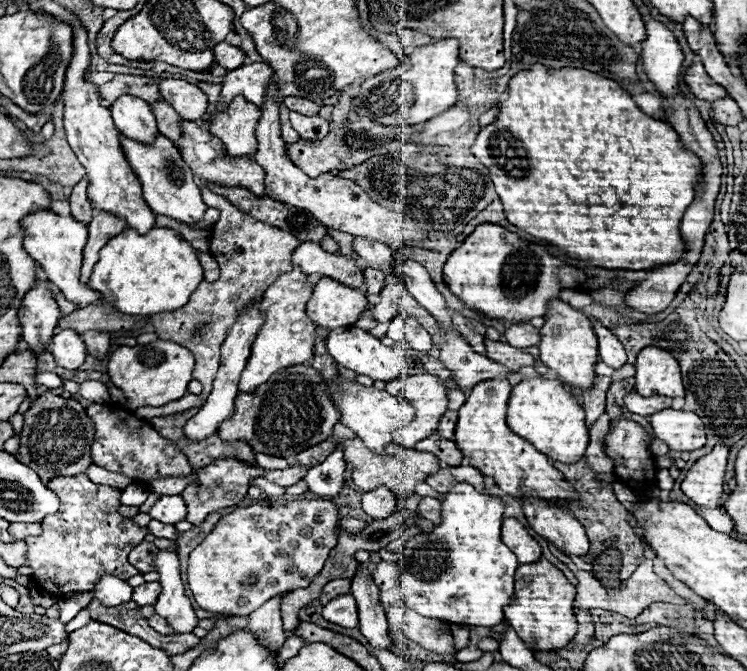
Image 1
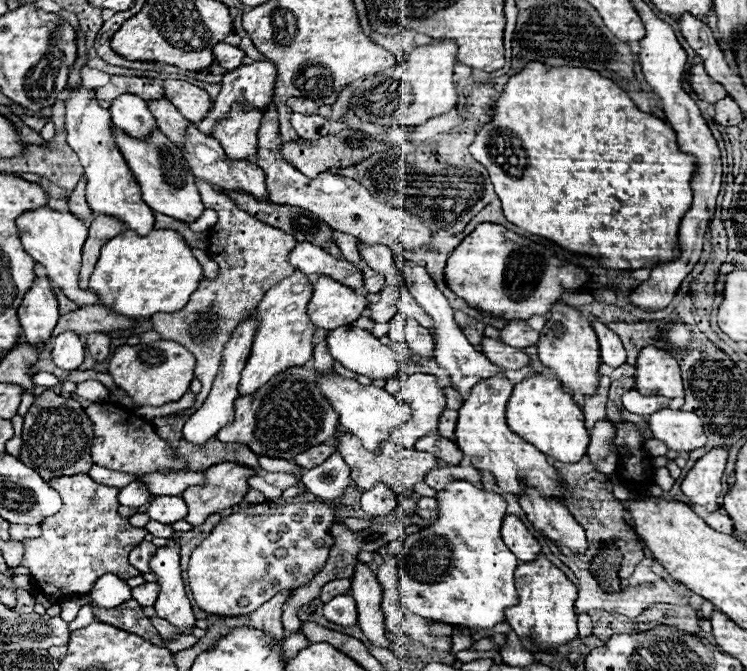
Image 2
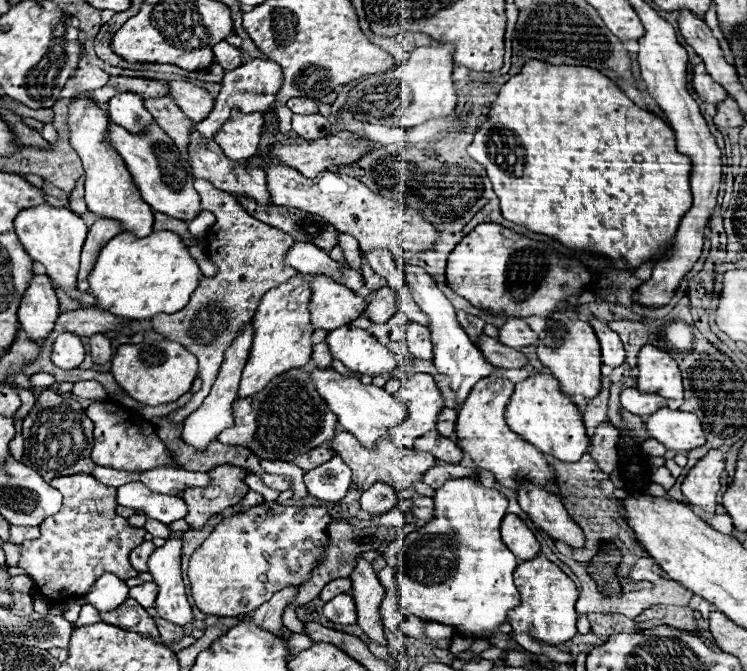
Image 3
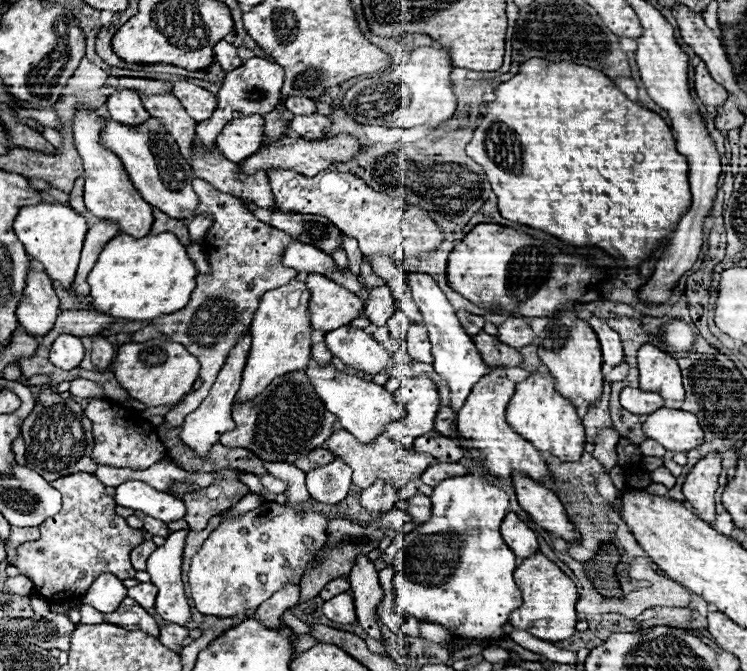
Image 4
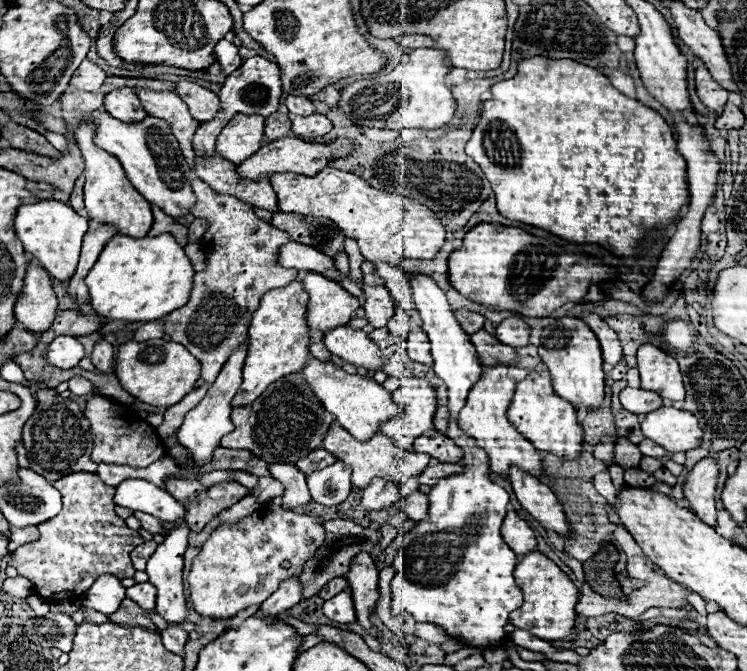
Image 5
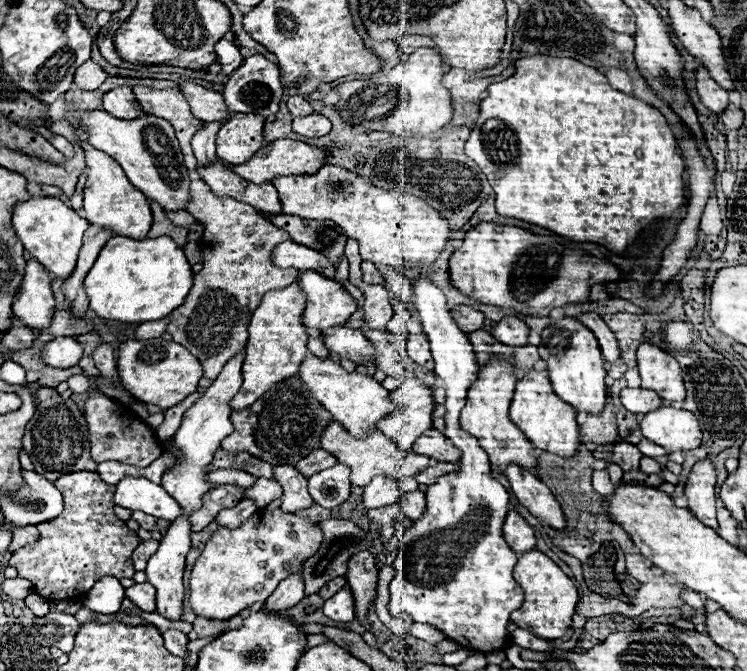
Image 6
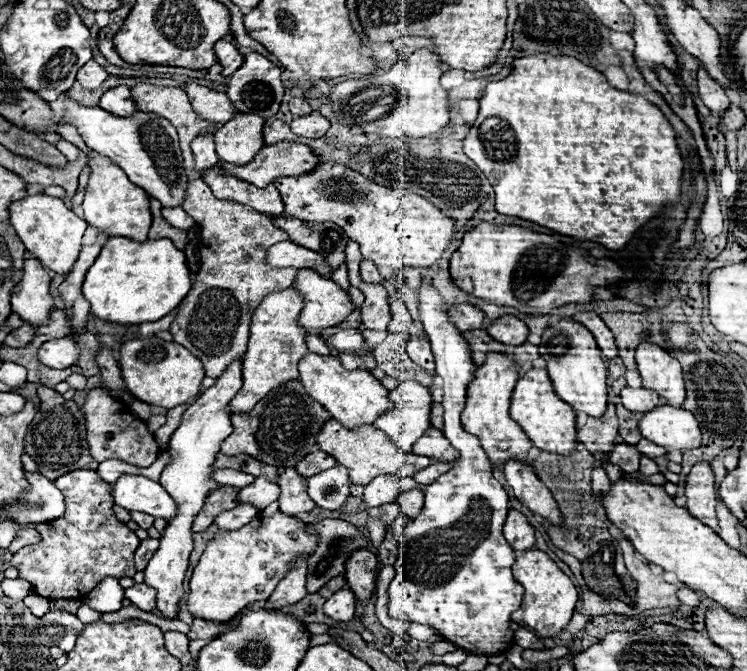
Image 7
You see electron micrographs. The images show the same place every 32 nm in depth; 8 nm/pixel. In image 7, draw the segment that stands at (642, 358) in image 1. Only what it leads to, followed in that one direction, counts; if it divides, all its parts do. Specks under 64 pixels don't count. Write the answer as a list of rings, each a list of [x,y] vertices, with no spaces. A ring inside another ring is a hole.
[[[640,344],[636,348],[636,364],[642,376],[644,388],[656,390],[672,406],[678,406],[686,398],[682,366],[660,346]]]

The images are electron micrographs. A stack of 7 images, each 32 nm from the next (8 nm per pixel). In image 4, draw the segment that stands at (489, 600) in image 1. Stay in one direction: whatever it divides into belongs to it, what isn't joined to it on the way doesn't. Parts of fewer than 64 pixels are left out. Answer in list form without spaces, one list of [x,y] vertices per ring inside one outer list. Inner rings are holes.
[[[468,450],[466,454],[474,464],[468,470],[468,474],[442,480],[432,490],[430,496],[432,500],[430,520],[402,536],[404,548],[400,550],[394,562],[398,570],[394,576],[396,612],[400,614],[406,610],[420,622],[442,624],[444,628],[450,630],[454,638],[494,644],[504,634],[502,626],[508,622],[510,612],[522,604],[522,592],[518,590],[512,578],[512,572],[516,568],[516,556],[500,536],[500,524],[508,508],[508,494],[498,486],[486,484],[484,482],[486,468],[480,466],[480,462],[474,460]]]

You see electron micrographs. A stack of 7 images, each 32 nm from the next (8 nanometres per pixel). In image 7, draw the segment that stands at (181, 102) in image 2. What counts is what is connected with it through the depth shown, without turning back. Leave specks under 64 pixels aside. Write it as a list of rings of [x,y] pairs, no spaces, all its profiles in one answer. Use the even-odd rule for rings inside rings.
[[[186,84],[184,90],[192,102],[194,112],[204,116],[206,120],[212,120],[216,124],[226,124],[240,114],[224,92],[216,92],[200,84]]]

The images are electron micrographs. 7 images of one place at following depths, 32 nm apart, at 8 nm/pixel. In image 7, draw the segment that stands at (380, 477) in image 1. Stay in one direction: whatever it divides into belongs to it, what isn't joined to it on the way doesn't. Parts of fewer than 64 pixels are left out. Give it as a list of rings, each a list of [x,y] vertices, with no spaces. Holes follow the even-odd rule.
[[[330,418],[320,434],[316,436],[318,448],[326,454],[330,454],[332,458],[336,458],[336,462],[344,468],[348,468],[350,480],[354,484],[366,486],[372,478],[380,476],[380,474],[398,474],[398,476],[414,476],[416,472],[424,470],[430,460],[424,456],[416,456],[416,454],[406,454],[400,452],[400,448],[396,448],[396,444],[392,444],[388,440],[388,436],[384,436],[384,432],[376,430],[374,426],[360,426],[356,430],[350,430],[346,426],[342,426],[340,422],[336,422],[334,418]]]

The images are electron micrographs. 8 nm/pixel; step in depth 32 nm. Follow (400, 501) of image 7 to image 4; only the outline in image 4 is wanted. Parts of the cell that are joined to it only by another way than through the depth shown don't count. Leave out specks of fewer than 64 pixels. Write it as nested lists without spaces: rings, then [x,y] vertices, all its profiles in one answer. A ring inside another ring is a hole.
[[[416,492],[412,498],[408,498],[408,514],[416,522],[424,522],[430,516],[430,498]]]

